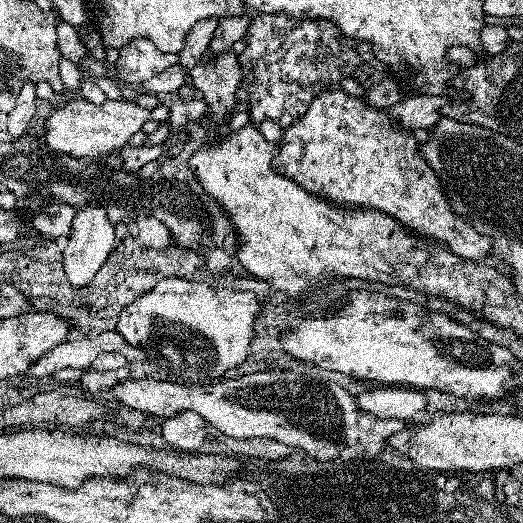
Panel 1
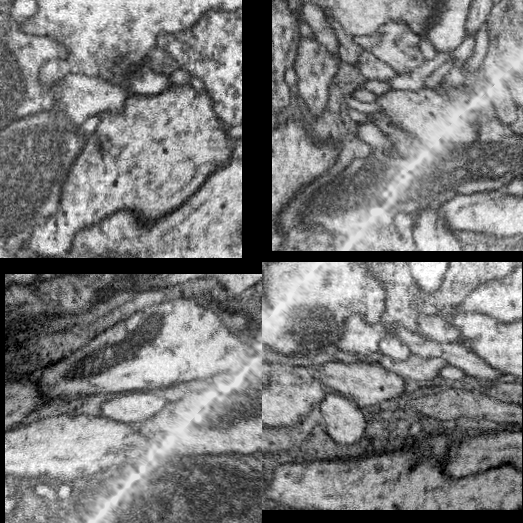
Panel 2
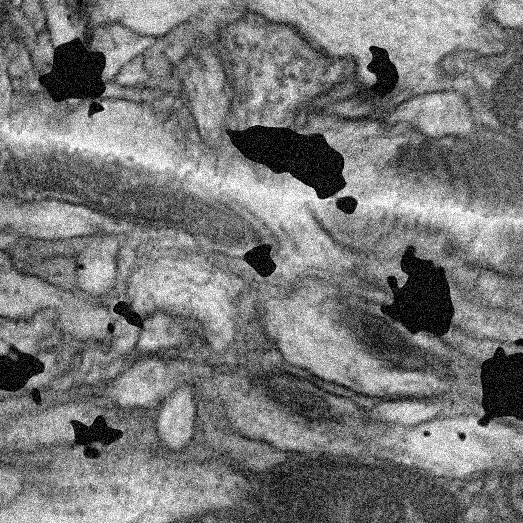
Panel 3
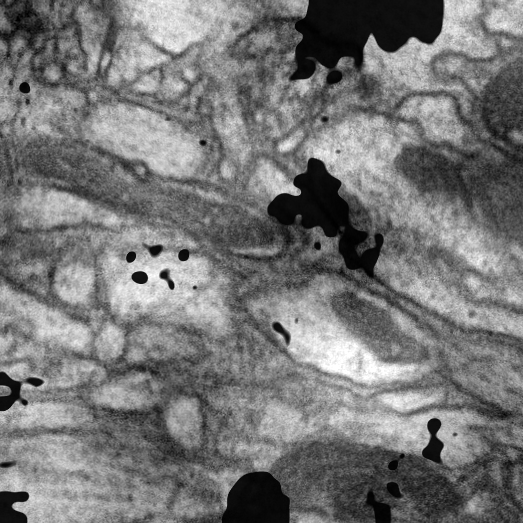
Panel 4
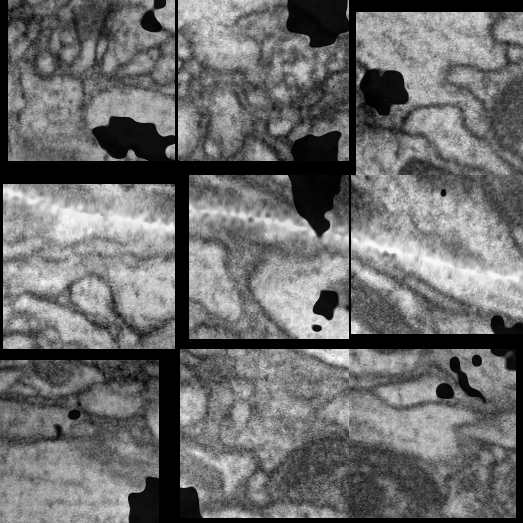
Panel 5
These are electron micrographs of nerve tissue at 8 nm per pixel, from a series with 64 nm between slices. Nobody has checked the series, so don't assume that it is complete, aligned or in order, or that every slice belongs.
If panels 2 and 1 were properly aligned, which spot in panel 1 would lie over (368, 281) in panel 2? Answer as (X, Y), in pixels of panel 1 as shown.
(132, 298)

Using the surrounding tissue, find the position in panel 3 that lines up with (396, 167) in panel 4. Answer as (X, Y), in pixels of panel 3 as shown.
(386, 170)

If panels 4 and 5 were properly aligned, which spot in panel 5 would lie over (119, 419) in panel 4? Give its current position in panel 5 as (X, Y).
(112, 426)

